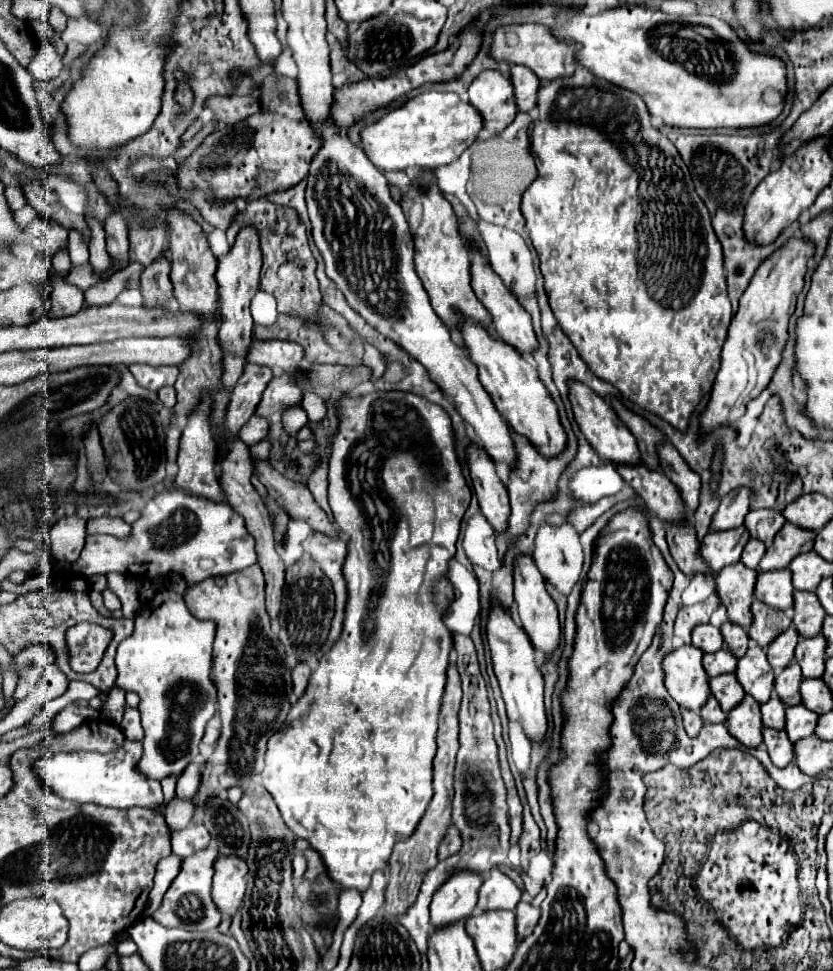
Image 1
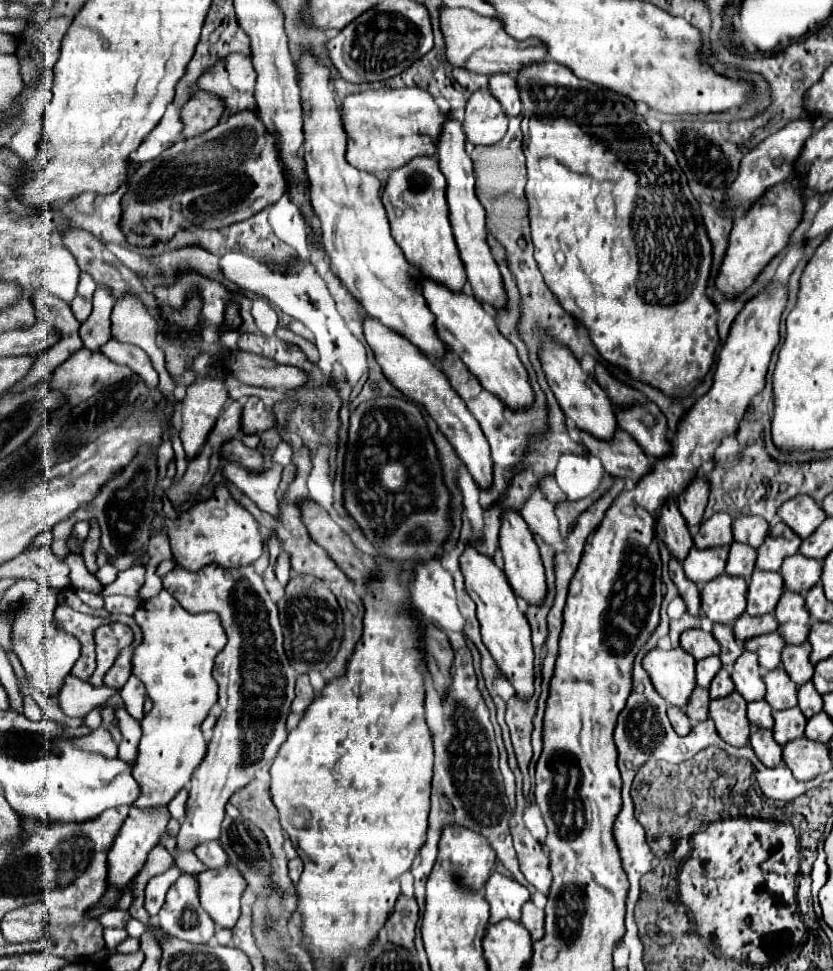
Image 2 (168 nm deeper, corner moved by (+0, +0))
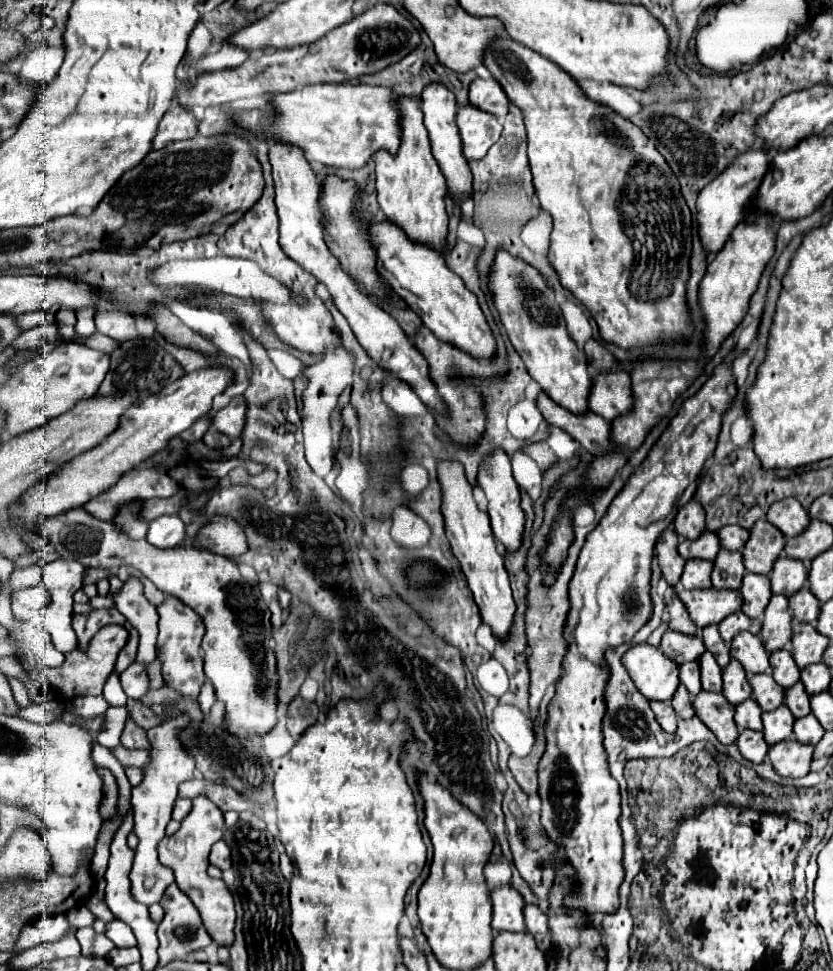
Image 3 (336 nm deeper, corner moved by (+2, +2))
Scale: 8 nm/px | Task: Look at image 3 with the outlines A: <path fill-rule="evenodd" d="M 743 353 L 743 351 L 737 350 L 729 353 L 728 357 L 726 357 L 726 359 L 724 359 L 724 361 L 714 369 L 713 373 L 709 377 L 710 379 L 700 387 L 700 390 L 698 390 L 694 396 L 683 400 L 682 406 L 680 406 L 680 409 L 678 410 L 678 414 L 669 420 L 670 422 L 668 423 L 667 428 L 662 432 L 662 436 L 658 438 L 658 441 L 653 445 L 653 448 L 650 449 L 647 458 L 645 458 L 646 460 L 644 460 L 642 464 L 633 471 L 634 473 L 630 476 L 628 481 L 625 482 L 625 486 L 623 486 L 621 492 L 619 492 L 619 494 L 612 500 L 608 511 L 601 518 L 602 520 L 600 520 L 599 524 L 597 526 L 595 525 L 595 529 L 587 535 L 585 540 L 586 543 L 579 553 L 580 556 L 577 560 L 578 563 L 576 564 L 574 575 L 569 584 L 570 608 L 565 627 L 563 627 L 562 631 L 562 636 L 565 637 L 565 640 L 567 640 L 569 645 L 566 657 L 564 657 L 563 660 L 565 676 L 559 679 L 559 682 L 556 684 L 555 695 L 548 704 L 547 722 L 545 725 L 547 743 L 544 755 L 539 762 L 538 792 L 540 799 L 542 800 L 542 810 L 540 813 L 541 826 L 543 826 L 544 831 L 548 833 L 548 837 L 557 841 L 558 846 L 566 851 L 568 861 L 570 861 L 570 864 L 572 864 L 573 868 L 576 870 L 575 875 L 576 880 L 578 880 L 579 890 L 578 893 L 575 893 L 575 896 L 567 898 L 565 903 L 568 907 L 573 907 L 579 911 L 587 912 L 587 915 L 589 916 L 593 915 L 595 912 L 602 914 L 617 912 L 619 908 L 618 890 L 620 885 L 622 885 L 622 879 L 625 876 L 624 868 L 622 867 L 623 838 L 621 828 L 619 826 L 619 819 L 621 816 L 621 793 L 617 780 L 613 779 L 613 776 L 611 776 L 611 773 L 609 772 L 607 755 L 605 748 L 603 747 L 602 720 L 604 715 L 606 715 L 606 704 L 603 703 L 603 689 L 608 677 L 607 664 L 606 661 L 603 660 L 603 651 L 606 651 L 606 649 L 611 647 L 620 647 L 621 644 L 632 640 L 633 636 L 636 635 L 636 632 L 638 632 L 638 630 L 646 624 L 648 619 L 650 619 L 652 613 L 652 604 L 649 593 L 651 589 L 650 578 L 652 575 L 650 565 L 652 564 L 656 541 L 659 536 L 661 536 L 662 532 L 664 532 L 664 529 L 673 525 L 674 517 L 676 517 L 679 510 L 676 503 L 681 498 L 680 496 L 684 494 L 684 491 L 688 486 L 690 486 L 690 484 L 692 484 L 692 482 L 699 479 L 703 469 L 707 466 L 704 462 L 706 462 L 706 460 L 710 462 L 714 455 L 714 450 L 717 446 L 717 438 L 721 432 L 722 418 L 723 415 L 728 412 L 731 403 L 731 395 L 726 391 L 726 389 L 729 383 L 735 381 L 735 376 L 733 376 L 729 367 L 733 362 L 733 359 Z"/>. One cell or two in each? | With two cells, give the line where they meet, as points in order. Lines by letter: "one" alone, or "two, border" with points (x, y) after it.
A: one

